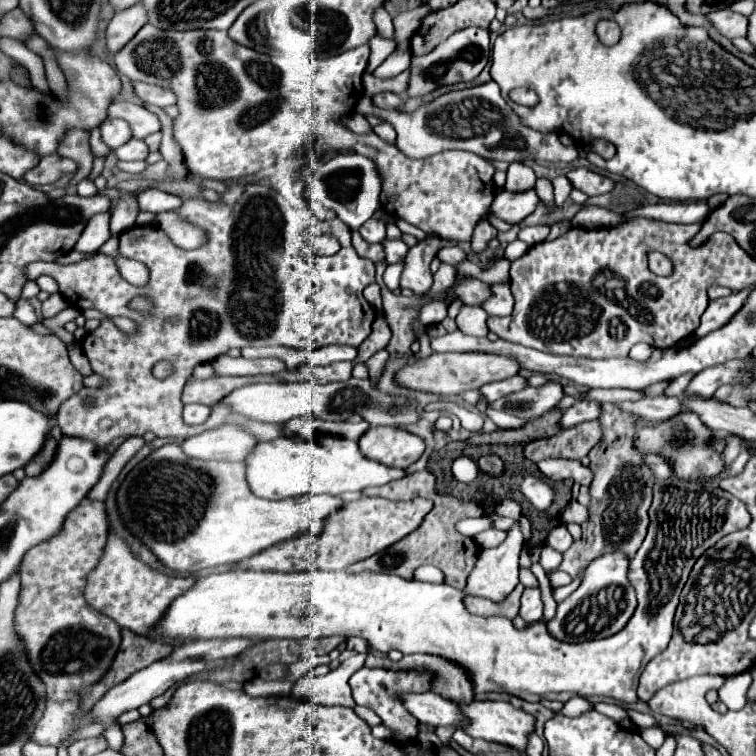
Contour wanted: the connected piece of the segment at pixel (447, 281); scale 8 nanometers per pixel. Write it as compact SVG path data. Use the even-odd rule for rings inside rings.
M441 263L438 271L433 274L433 285L426 295L435 295L443 289L450 288L454 279L454 268L447 263Z

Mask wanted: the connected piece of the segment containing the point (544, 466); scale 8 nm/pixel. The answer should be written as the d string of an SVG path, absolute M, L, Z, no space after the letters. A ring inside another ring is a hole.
M545 458L537 462L537 468L551 480L565 480L571 478L581 486L589 486L593 480L593 472L589 466L583 466L577 460L563 460L563 458Z

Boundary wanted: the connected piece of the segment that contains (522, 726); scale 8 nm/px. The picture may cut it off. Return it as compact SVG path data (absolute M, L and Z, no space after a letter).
M479 702L457 704L461 714L469 718L465 731L474 738L509 744L525 750L529 734L535 730L535 718L513 708L507 702Z

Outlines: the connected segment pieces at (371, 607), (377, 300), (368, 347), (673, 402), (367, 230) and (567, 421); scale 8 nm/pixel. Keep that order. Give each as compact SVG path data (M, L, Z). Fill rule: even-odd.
M659 480L655 486L653 486L653 504L649 508L649 516L651 516L651 524L649 524L649 530L647 530L647 536L645 536L645 542L643 546L637 550L637 554L631 558L631 566L629 566L629 580L631 584L635 586L637 590L637 600L639 600L639 606L633 614L633 618L627 622L627 626L617 632L615 636L609 636L609 638L603 638L603 640L591 640L591 642L581 642L581 644L565 644L557 638L553 638L545 626L545 622L541 624L533 624L533 628L525 628L525 630L517 630L507 618L503 616L497 616L497 618L479 618L479 616L473 616L467 612L467 608L463 606L463 596L465 594L473 594L473 596L485 596L489 600L501 600L505 598L507 594L513 592L513 588L519 584L519 578L517 578L517 572L519 572L519 552L521 552L521 546L523 546L523 534L519 530L519 524L515 524L509 534L507 534L507 540L503 544L499 544L497 548L481 549L481 556L477 560L477 566L475 570L471 572L469 576L469 582L467 582L467 588L461 592L457 588L451 588L447 584L429 584L429 582L417 582L417 580L403 580L395 574L385 574L385 572L361 572L361 574L353 574L353 572L325 572L325 570L317 570L317 568L311 568L311 570L305 570L305 572L263 572L263 570L229 570L229 572L219 572L219 574L209 574L209 576L203 576L197 580L197 584L181 594L177 600L173 600L173 604L169 606L167 614L163 616L163 620L157 624L157 634L161 632L161 636L173 640L173 642L181 642L181 640L209 640L209 638L231 638L231 636L259 636L259 638L323 638L323 636L359 636L359 638L365 638L369 640L369 646L377 652L383 652L387 654L389 650L399 650L403 654L433 654L433 656L443 656L447 660L453 660L457 664L461 664L463 668L467 668L467 672L473 676L475 680L475 692L481 694L481 692L507 692L507 694L513 694L513 696L519 696L527 702L539 702L541 698L549 698L549 700L561 700L561 702L567 702L573 696L611 696L615 700L621 700L621 702L627 702L627 704L633 704L637 700L637 678L639 678L639 672L641 668L653 658L657 656L659 652L663 652L671 640L671 634L673 634L673 616L675 616L675 608L679 604L679 594L689 578L689 572L693 568L693 564L697 562L697 558L709 550L717 540L721 540L723 536L731 534L731 532L737 532L737 530L743 530L751 524L751 516L745 508L745 504L735 498L733 494L725 492L723 488L719 486L713 486L713 490L705 490L705 486L701 484L695 484L695 482L685 482L685 480Z
M369 284L365 290L363 290L363 296L367 298L367 302L371 306L375 306L375 310L381 314L381 294L379 294L379 286L377 284Z
M379 316L375 322L373 322L373 332L371 336L359 346L359 358L355 362L365 362L369 356L373 356L377 350L385 348L391 340L391 330L385 322L383 316Z
M663 396L643 398L639 402L619 402L619 406L633 414L641 414L651 422L669 420L673 414L681 414L683 410L679 398L663 398Z
M367 220L361 228L359 228L361 236L369 242L383 242L385 240L385 224L377 222L377 220Z
M583 400L573 404L569 410L563 412L561 428L571 428L575 424L581 424L585 420L597 420L601 414L601 404L595 400Z

